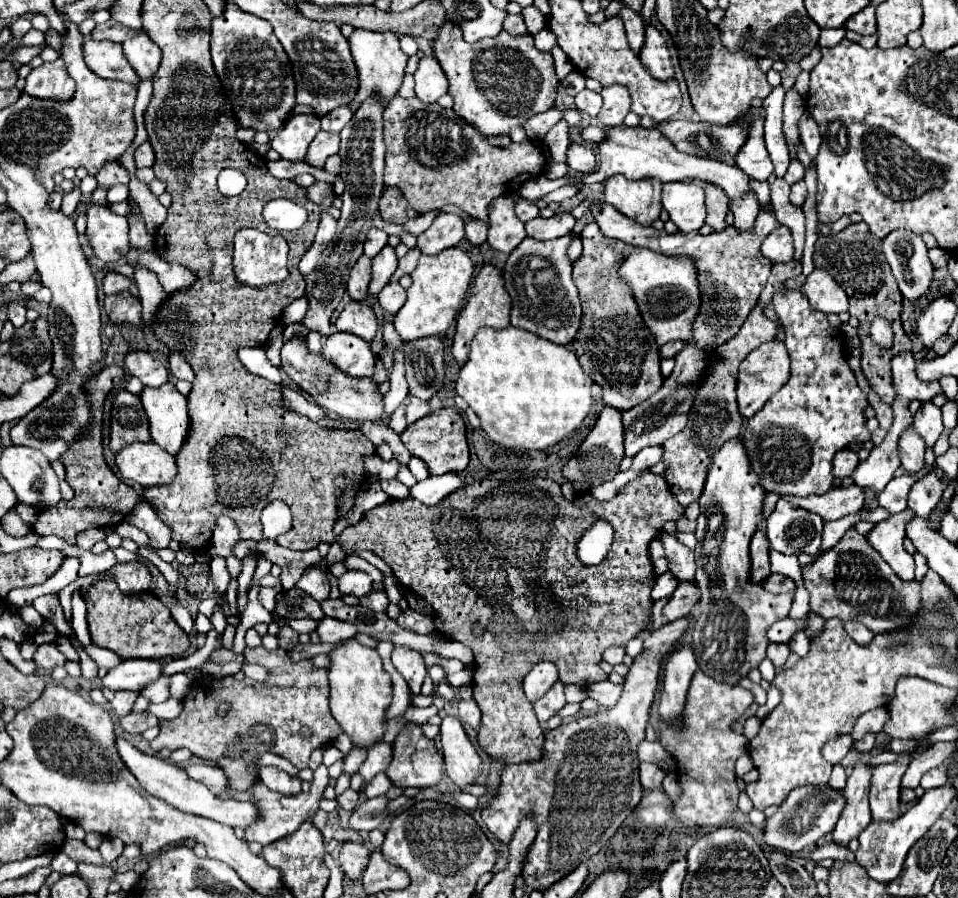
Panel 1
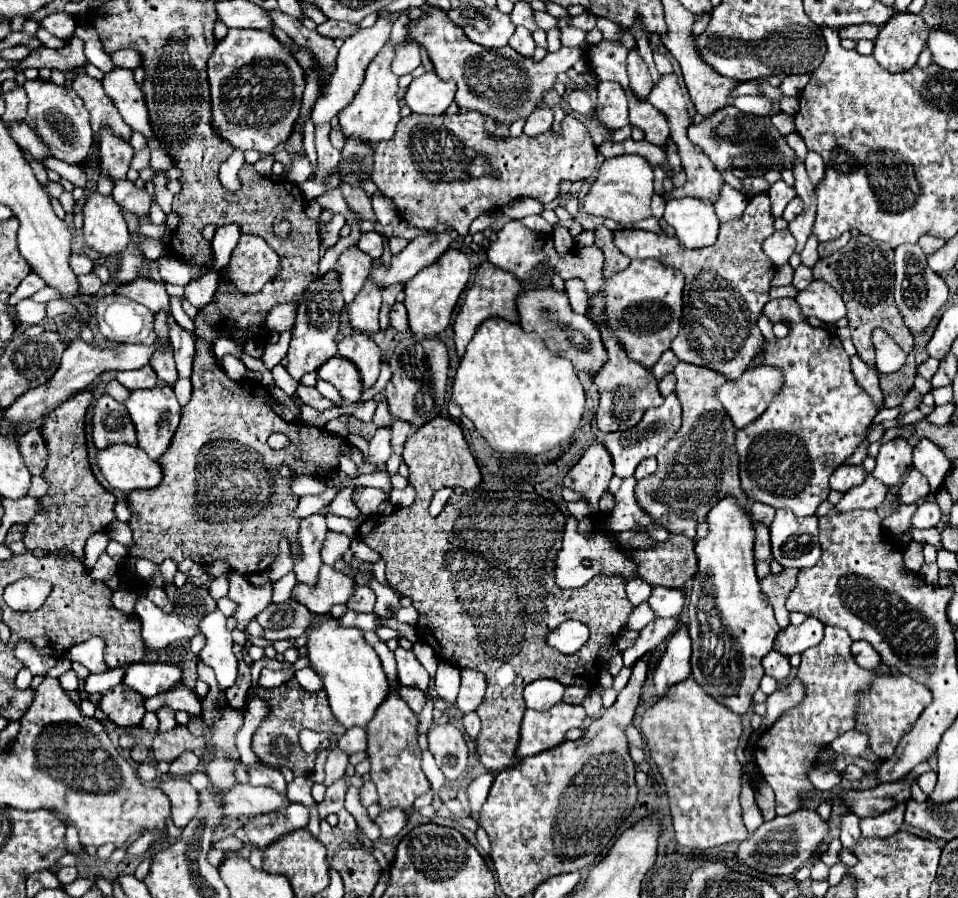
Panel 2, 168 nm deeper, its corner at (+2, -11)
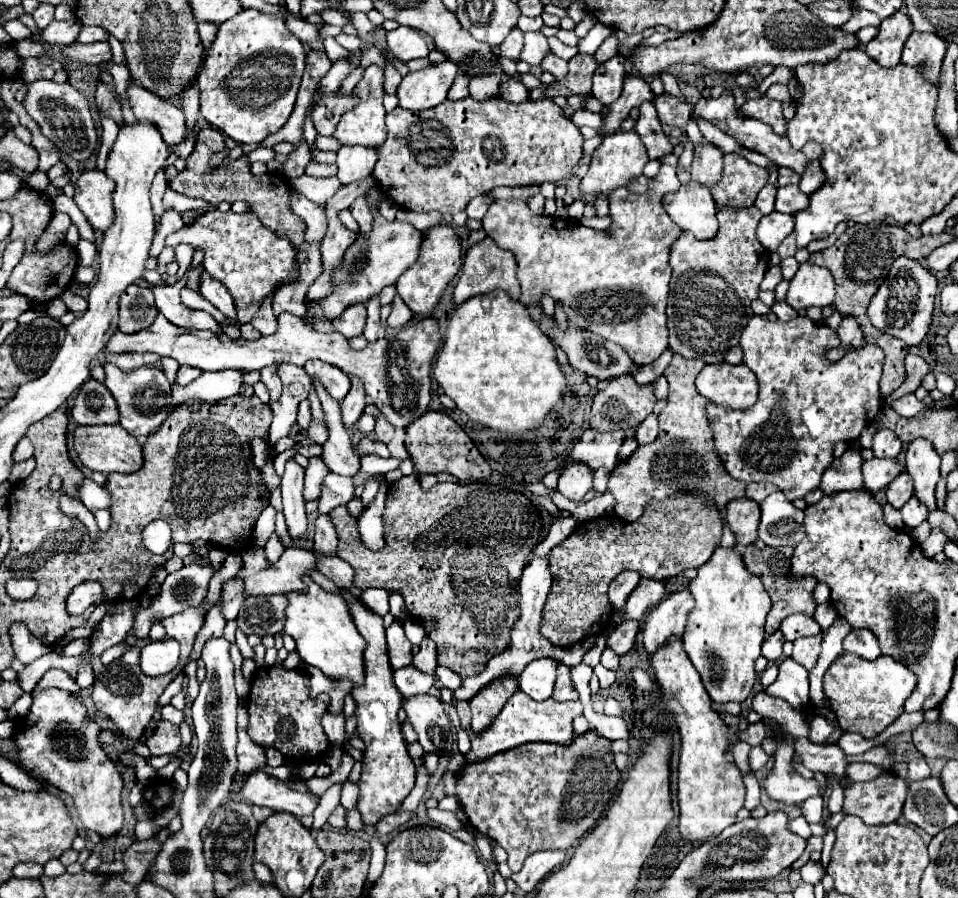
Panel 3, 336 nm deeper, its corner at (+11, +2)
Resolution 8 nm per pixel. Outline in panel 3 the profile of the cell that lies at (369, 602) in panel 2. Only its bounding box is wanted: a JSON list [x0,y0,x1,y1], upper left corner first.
[318,557,354,589]

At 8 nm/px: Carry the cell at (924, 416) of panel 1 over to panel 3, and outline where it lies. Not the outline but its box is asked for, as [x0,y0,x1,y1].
[906,439,940,509]

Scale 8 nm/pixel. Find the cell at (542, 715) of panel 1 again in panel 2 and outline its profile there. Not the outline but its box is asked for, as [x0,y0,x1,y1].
[517,702,587,758]

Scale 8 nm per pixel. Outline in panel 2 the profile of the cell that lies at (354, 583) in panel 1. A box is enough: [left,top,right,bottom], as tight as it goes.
[291,564,355,614]

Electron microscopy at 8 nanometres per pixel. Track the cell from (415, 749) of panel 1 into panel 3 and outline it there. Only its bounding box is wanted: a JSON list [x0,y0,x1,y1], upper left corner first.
[344,591,416,825]

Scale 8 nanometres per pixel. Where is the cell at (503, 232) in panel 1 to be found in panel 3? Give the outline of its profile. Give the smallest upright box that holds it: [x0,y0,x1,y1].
[482,165,680,365]

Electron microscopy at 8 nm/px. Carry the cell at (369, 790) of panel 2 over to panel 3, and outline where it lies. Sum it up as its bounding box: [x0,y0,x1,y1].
[342,781,360,811]

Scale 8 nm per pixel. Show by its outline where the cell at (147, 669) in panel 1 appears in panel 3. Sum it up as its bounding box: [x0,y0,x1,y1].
[140,639,180,675]

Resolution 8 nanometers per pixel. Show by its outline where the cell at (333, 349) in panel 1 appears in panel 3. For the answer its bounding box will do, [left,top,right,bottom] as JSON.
[304,361,350,401]

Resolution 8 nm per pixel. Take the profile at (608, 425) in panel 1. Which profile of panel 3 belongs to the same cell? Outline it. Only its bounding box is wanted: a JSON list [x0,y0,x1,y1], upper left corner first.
[556,461,594,501]

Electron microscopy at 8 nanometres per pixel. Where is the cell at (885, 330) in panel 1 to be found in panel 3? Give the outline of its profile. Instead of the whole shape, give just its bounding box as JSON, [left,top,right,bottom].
[708,317,884,501]

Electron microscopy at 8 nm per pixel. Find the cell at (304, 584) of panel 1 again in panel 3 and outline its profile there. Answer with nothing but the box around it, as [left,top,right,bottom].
[282,461,306,541]

